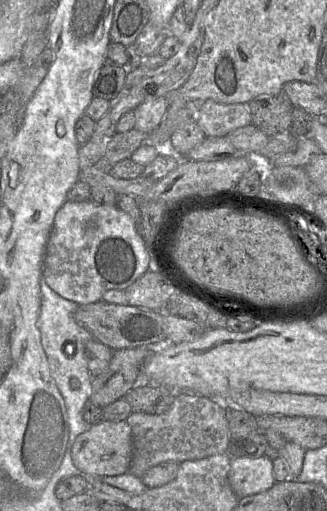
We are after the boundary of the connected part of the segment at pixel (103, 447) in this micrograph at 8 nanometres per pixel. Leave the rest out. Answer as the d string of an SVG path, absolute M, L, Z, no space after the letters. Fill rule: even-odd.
M98 421L81 433L71 447L74 465L89 479L127 473L133 454L132 433L126 421Z

